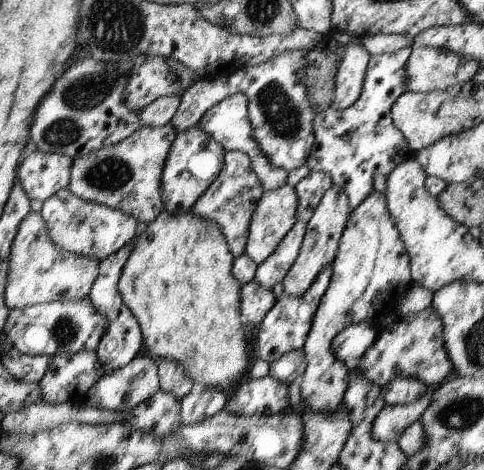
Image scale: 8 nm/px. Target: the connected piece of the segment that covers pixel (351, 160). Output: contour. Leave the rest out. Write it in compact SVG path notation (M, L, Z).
M411 47L379 56L371 55L364 89L358 101L344 110L330 107L324 112L317 112L313 120L316 147L306 165L311 171L326 172L333 180L333 185L346 190L351 213L375 191L376 174L382 174L387 179L396 166L415 158L414 150L392 118L394 102L405 94L408 86L408 64L411 56Z

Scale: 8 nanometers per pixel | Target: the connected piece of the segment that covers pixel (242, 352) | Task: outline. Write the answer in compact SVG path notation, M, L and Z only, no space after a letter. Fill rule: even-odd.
M163 210L156 221L152 221L149 225L142 227L138 237L134 240L134 248L129 256L128 262L122 269L122 274L118 283L120 294L122 295L124 304L130 309L130 312L136 317L139 329L143 334L143 350L142 353L149 355L153 359L160 361L174 361L182 365L193 378L196 386L202 388L221 389L226 393L232 392L236 386L236 380L244 374L246 366L248 366L248 358L246 358L246 342L244 342L244 332L242 332L241 320L241 283L234 278L233 262L235 256L229 249L229 241L212 221L204 221L190 212L186 214L170 214Z

